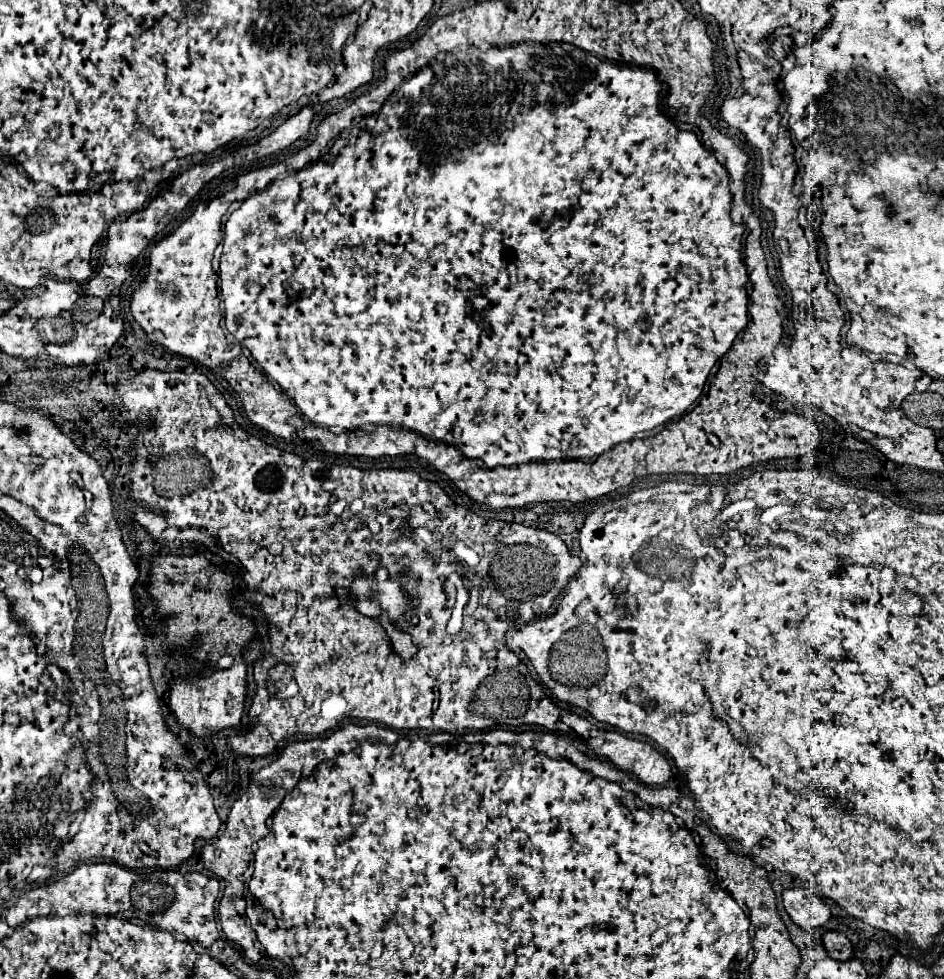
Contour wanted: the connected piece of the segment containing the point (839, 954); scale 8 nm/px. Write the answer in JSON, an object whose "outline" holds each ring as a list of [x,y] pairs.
{"outline":[[[827,931],[827,933],[823,935],[823,945],[825,945],[827,955],[829,955],[831,959],[845,961],[845,959],[853,957],[851,941],[849,941],[841,931]]]}

